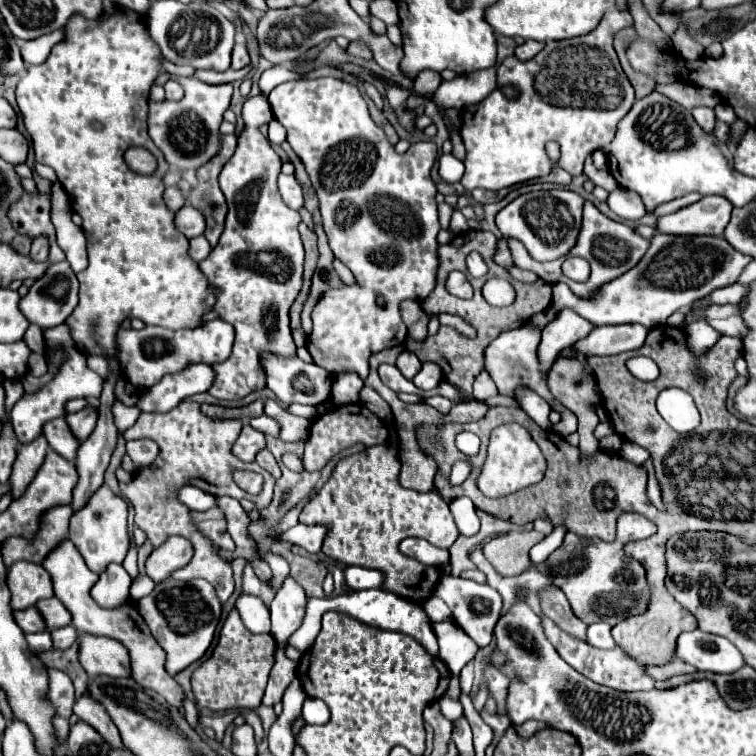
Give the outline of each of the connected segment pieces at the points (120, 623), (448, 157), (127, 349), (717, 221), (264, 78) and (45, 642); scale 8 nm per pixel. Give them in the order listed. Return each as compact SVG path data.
M65 540L61 546L57 546L45 558L43 568L49 572L49 576L53 580L55 596L71 612L73 626L79 632L91 632L95 636L107 636L107 638L113 638L113 640L121 642L129 650L129 656L131 656L131 678L137 684L161 694L171 706L183 708L183 700L187 696L185 696L183 688L173 680L173 676L167 674L167 670L165 670L165 650L151 636L151 630L149 630L149 626L145 626L145 620L141 618L137 606L131 604L131 602L121 604L117 608L101 608L101 606L97 606L97 602L89 594L91 588L97 582L97 574L93 574L85 566L85 560L81 558L81 554L77 554L77 548L71 544L71 540Z
M443 154L441 156L441 162L439 162L439 176L443 182L447 184L457 184L463 176L463 162L457 160L453 154Z
M209 320L199 328L169 330L161 326L145 326L143 330L123 330L117 332L117 358L121 362L121 372L133 386L147 390L157 384L165 374L177 372L191 362L221 362L227 360L233 348L235 330L225 320Z
M705 196L693 206L681 208L657 220L655 230L673 236L721 236L729 218L731 202L721 196Z
M275 66L275 68L265 70L265 72L261 74L259 88L261 88L261 92L269 94L269 92L273 90L273 86L279 86L281 82L287 82L287 80L297 80L297 78L301 78L301 74L297 74L297 72L289 70L287 66Z
M37 632L37 634L25 634L25 640L29 644L29 650L33 654L41 654L51 650L51 634L49 632Z

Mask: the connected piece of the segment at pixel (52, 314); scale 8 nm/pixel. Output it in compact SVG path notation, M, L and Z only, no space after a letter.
M57 262L53 264L43 278L39 278L27 292L27 296L23 296L19 300L19 310L25 314L29 324L37 324L39 328L55 328L65 324L65 320L69 318L69 314L75 310L77 302L79 302L79 282L75 278L75 272L71 270L71 266L67 262Z

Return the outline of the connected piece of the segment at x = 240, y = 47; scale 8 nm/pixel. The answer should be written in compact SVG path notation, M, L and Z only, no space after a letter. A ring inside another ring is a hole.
M237 42L235 48L233 48L231 68L239 70L239 68L245 68L245 66L249 66L249 52L247 52L247 46L243 42Z

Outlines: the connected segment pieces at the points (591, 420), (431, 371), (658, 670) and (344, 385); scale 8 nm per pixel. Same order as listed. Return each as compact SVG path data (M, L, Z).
M557 358L553 364L553 370L547 375L547 385L552 395L560 401L566 408L577 416L580 436L579 450L599 450L598 440L593 435L593 430L599 423L599 418L594 410L589 410L589 402L599 402L599 392L597 384L591 374L587 374L583 362L579 360L569 360L569 358Z
M423 362L419 374L413 378L413 384L421 390L431 390L441 382L441 368L431 362Z
M671 660L669 664L663 664L663 666L651 666L651 668L647 668L647 672L655 680L665 680L665 678L671 678L671 676L677 676L677 674L689 674L689 672L693 672L693 666L685 666L685 662Z
M341 372L335 374L333 378L333 402L339 404L349 404L349 402L357 402L359 398L359 390L363 388L363 378L359 378L357 374L351 372Z

